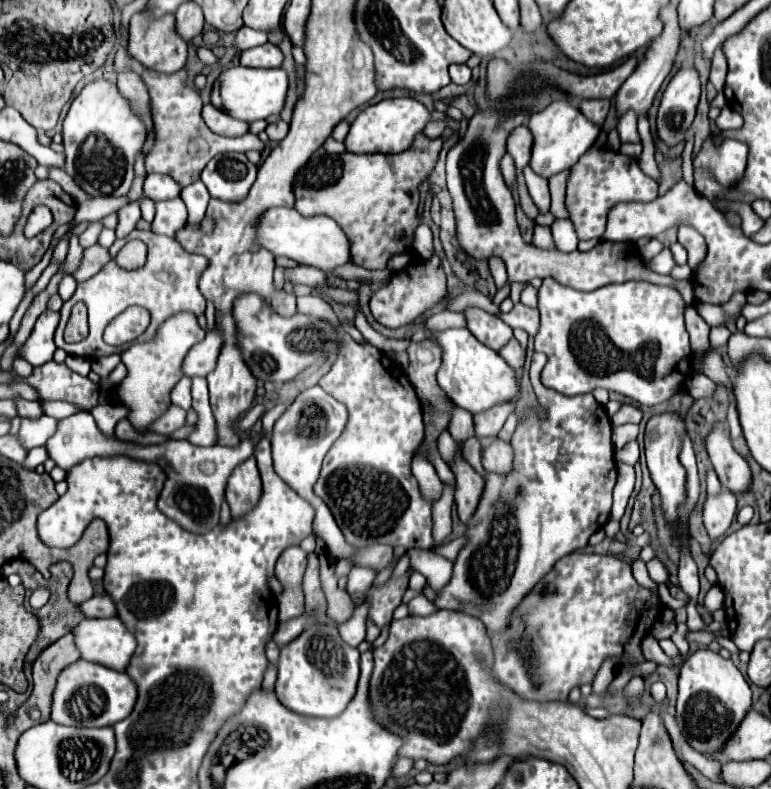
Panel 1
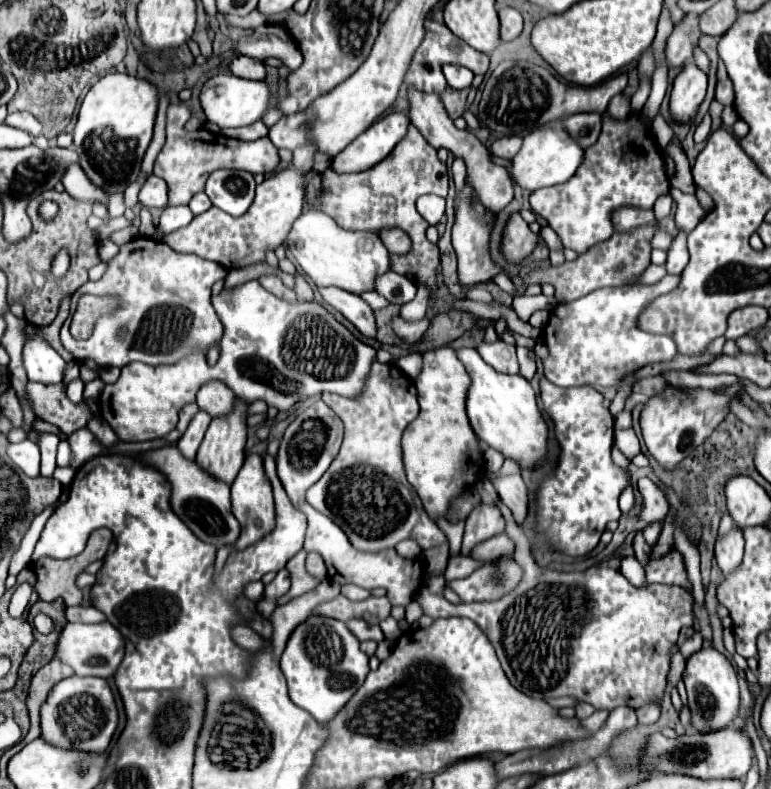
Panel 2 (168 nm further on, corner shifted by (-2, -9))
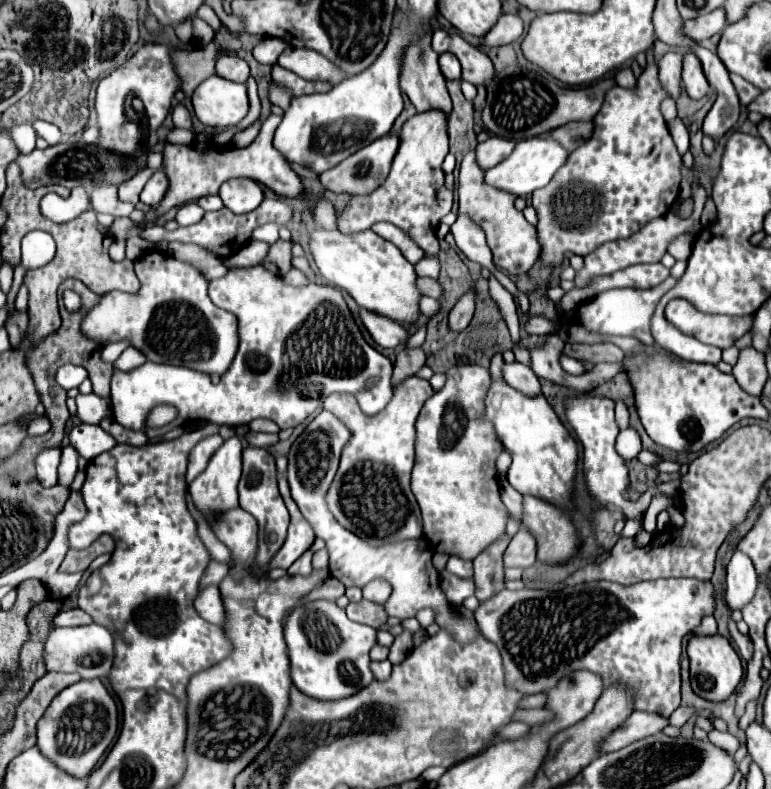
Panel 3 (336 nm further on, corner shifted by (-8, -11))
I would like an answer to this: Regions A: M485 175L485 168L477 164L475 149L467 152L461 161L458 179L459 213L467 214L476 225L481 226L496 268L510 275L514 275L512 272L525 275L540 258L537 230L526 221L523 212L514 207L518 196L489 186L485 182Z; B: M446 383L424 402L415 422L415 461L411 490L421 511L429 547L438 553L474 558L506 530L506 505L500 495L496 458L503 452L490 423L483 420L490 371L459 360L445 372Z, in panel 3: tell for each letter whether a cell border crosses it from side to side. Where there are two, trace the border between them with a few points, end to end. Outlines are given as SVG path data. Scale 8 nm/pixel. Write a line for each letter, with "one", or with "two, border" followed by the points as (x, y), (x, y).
A: one
B: one

